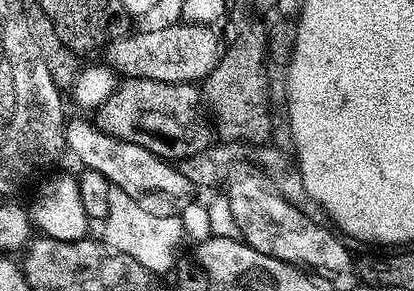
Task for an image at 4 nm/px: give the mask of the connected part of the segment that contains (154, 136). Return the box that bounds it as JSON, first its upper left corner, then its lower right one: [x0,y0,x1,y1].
[95,77,215,163]

